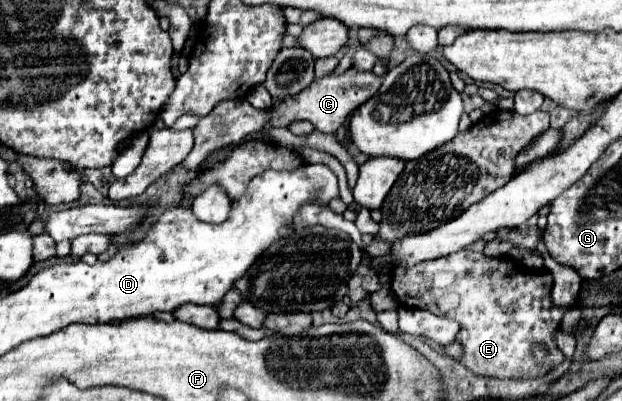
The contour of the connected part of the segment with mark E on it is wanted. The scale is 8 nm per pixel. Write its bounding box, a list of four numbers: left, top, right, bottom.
[392,249,570,379]

